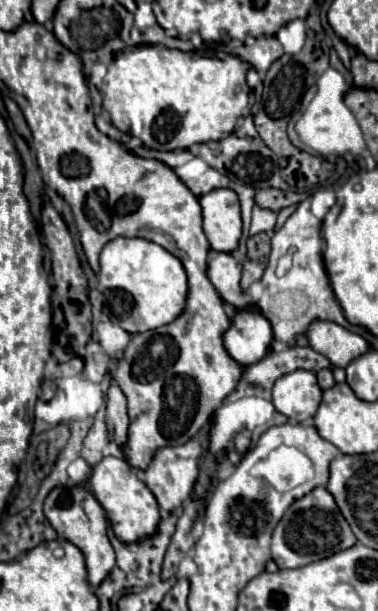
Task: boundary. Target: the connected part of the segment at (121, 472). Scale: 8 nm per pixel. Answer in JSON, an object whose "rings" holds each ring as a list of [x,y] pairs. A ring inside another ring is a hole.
{"rings":[[[103,457],[93,467],[87,487],[95,493],[97,501],[105,509],[111,525],[115,527],[115,535],[121,543],[139,543],[157,533],[161,517],[159,517],[159,505],[155,501],[155,495],[131,469],[131,465],[127,465],[127,461],[117,457]]]}

